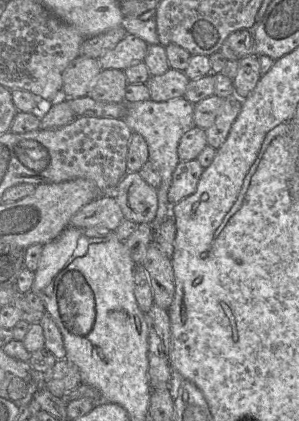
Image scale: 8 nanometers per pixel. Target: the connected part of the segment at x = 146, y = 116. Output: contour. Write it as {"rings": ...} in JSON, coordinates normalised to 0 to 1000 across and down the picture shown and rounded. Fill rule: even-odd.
{"rings":[[[615,230],[569,235],[545,242],[488,240],[425,245],[425,271],[408,283],[441,314],[478,323],[498,361],[498,380],[518,392],[538,416],[538,437],[525,449],[528,496],[508,530],[512,544],[528,542],[552,523],[572,515],[572,485],[562,475],[562,454],[575,435],[579,411],[602,385],[595,344],[615,316],[649,304],[649,249]]]}

